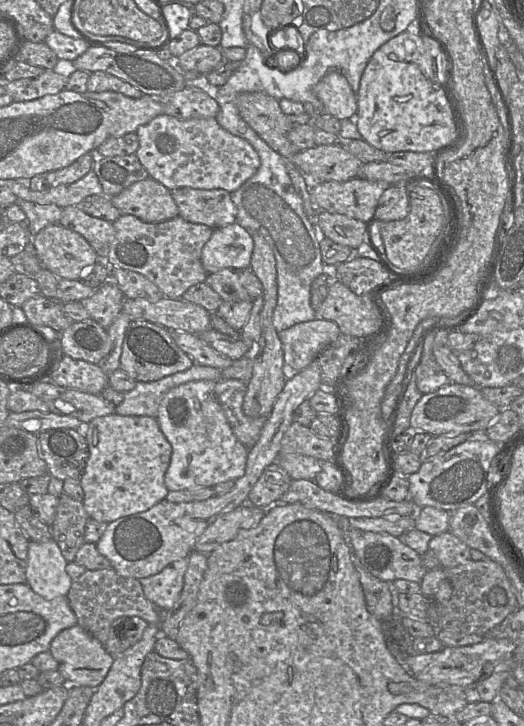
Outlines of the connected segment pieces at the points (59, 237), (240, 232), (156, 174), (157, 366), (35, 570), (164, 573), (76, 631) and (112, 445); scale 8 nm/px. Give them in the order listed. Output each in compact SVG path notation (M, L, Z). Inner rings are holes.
M51 224L33 236L32 244L44 268L58 279L79 280L98 255L79 233Z
M237 222L214 229L202 249L201 262L207 274L224 268L250 268L254 241Z
M163 113L138 127L135 133L139 140L135 155L149 176L170 191L190 187L225 189L232 193L251 178L261 165L252 145L223 129L216 118L180 120Z
M149 321L130 322L122 345L120 369L132 379L137 382L152 382L185 371L193 364L192 358L178 347L167 328Z
M53 538L46 542L29 542L26 566L26 583L46 600L66 596L73 580L66 572L67 561Z
M185 557L153 576L138 579L145 597L163 610L170 610L181 595L187 568L188 557Z
M76 624L59 632L51 641L49 652L58 662L58 671L68 685L97 688L108 674L114 657L104 645L83 627Z
M113 413L84 424L89 459L80 478L84 491L83 506L91 519L111 523L119 518L145 512L166 499L169 492L164 477L169 467L172 447L161 431L156 418L149 416L121 416Z

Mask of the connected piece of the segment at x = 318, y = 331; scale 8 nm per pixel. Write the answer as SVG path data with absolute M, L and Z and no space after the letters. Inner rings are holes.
M323 318L297 323L279 332L285 364L293 371L303 370L340 334L334 321Z

